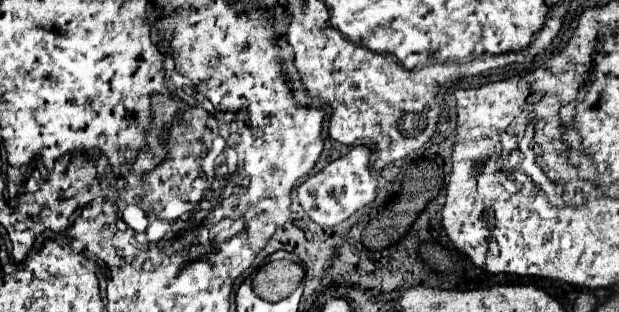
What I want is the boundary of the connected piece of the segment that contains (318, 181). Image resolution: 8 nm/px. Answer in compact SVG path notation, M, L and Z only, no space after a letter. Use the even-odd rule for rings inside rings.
M358 145L354 147L348 155L328 163L322 171L318 171L316 175L310 175L302 185L298 185L296 193L298 193L298 201L300 207L304 209L304 213L318 225L338 225L344 219L348 219L352 213L356 213L358 209L366 207L368 203L374 201L376 197L376 179L370 175L368 169L368 161L370 161L370 149L366 145Z

